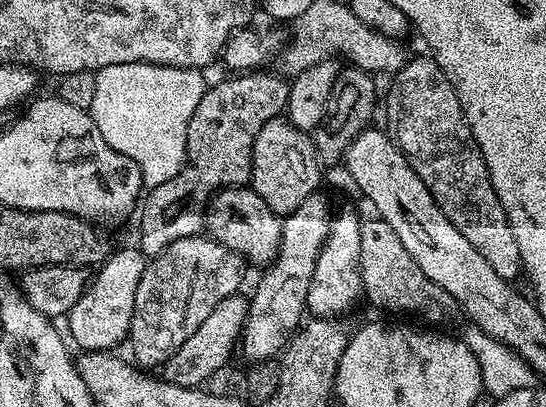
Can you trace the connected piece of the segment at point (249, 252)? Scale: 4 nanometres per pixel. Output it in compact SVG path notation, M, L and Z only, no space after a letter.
M248 185L224 187L216 192L209 199L204 212L204 226L214 242L235 251L247 262L249 259L257 269L263 269L274 262L276 254L280 252L281 216L276 215L274 210L262 201L262 197Z

